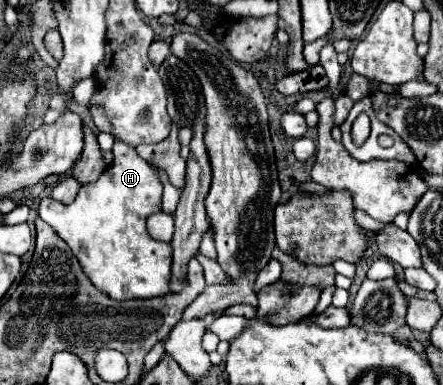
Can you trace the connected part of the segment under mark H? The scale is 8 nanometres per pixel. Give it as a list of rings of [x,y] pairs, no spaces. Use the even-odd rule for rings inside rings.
[[[115,139],[113,145],[113,163],[103,171],[103,175],[93,183],[79,189],[77,199],[69,205],[57,203],[51,197],[41,199],[39,215],[45,223],[49,223],[57,235],[71,247],[75,257],[81,263],[81,269],[89,277],[89,281],[109,295],[111,299],[149,299],[149,297],[163,297],[171,293],[171,245],[155,241],[149,237],[145,221],[149,215],[161,211],[161,197],[163,197],[163,183],[159,179],[157,169],[139,157],[137,149],[127,145],[121,139]]]

